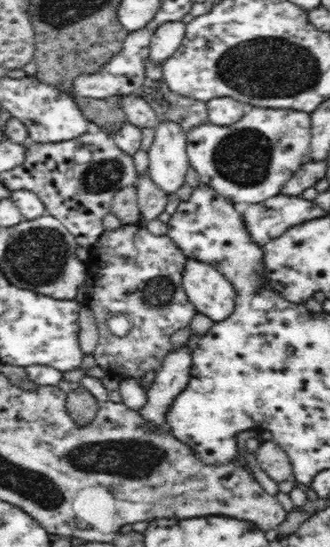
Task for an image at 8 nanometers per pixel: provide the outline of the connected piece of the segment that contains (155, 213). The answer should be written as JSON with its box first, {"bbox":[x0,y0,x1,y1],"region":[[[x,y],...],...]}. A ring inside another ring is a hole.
{"bbox":[136,172,168,225],"region":[[[147,172],[138,176],[136,189],[137,203],[141,212],[141,218],[143,218],[143,222],[138,223],[144,225],[150,222],[150,220],[158,218],[164,212],[168,202],[168,194],[155,185],[155,182],[149,177]]]}

